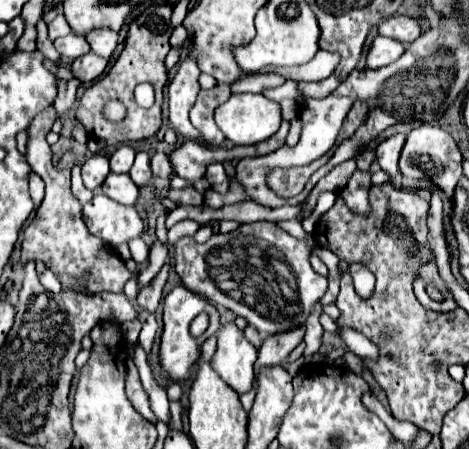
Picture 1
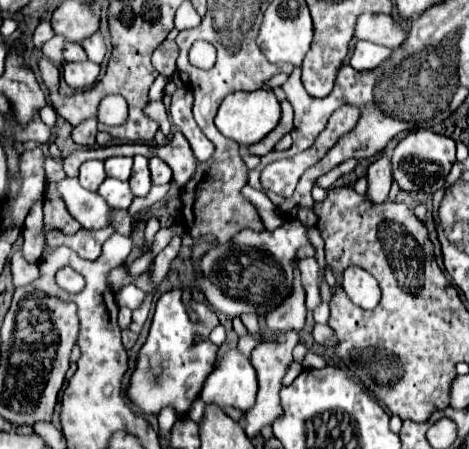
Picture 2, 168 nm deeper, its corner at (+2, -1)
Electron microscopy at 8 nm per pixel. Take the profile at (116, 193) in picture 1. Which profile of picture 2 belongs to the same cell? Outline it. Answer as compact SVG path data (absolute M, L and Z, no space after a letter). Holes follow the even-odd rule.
M106 179L98 193L104 197L104 201L112 207L112 209L128 209L130 203L132 203L132 193L130 193L130 185L124 183L124 181L118 181L118 179Z

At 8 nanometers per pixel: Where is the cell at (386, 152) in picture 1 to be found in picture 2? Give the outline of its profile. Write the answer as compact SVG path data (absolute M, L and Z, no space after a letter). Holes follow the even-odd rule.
M382 155L378 161L374 161L368 167L366 179L368 179L366 195L370 195L370 201L374 201L374 203L386 201L390 185L392 185L392 169L390 169L388 155Z

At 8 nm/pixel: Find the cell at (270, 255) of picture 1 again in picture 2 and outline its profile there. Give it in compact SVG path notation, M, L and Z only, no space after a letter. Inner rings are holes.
M286 221L282 227L262 233L244 229L232 241L210 249L208 255L202 257L198 263L202 277L196 279L196 283L210 305L224 315L236 317L246 311L258 311L258 315L264 317L290 293L296 249L306 243L306 227L296 221Z

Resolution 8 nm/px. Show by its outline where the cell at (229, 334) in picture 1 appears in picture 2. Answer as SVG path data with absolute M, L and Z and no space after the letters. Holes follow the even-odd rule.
M230 349L206 379L200 399L218 407L236 407L246 413L254 407L256 391L258 383L254 367L238 349Z

